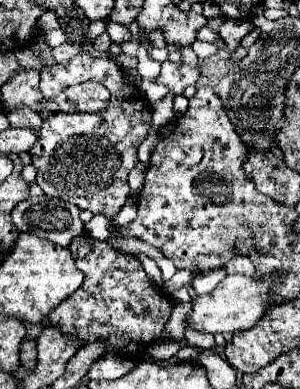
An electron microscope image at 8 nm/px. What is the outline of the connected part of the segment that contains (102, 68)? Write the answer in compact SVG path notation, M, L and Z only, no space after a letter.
M81 53L67 63L45 67L41 71L39 89L43 95L57 95L69 85L83 81L103 83L111 91L109 107L97 115L53 113L45 119L39 141L29 151L37 169L35 183L49 197L63 199L113 221L129 197L129 187L125 187L127 175L139 161L137 147L151 127L151 109L138 87L123 79L123 71L113 59L99 59L89 53Z

